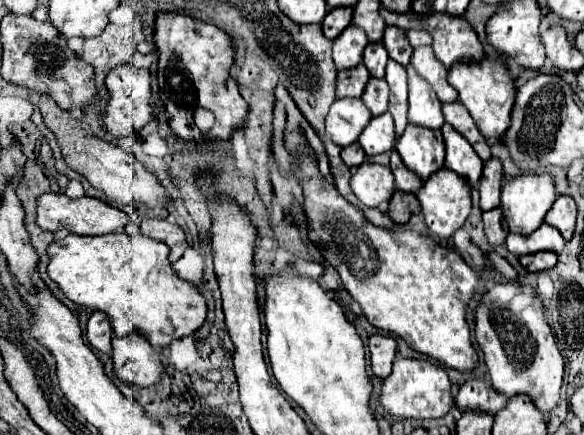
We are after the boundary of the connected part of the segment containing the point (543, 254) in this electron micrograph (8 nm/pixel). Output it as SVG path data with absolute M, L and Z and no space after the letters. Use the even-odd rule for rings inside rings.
M540 251L536 255L524 255L520 257L520 263L530 273L540 273L546 269L552 269L556 265L556 255L552 251Z

